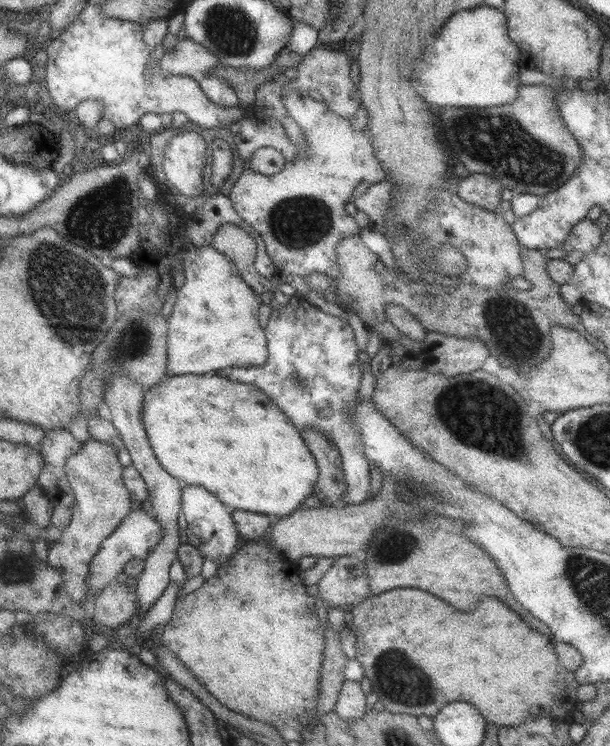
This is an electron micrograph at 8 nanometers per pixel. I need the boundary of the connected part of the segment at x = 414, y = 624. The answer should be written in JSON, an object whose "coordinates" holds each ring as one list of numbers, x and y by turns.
{"coordinates":[[418,588,391,589,376,595,369,594,361,603,348,608,351,613,350,627,356,638,355,659,360,662,364,670,364,676,369,679,371,691,375,692,377,698,383,702,383,708,389,712,413,715,414,717,425,715,432,718,432,716,440,710,441,706,445,706,445,702,463,700,463,702,473,704,473,706,481,712,483,718,487,718,489,722,493,722,493,724,496,724,498,727,516,727,533,716,553,716,565,719,565,713,563,711,560,712,563,702,568,702,569,714,575,710,573,704,577,704,577,688,579,684,576,680,573,680,574,671,565,670,565,668,557,662,557,656,555,656,555,652,553,652,553,644,549,642,549,638,545,638,545,636,537,634,535,630,531,630,511,608,507,608,503,602,499,602,499,600,495,600,495,598,485,598,485,600,477,606,475,612,465,614,465,612,457,612,457,610,451,612,451,606,449,606,447,602,441,602,441,600,435,598,433,594,423,592,423,590,419,590]]}

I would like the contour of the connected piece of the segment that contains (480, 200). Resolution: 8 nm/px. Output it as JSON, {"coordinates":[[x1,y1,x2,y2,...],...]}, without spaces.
{"coordinates":[[471,173,457,183,456,193,459,195,459,198,462,198,469,204,491,212,500,208,498,204,499,200,501,200,501,191,503,189,502,184,497,182,495,178,491,178,488,174]]}

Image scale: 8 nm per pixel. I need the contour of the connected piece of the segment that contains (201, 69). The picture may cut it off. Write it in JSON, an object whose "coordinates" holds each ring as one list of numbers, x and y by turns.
{"coordinates":[[180,39,170,52,161,57,159,67,161,72,168,72,168,74,198,78,209,75,210,70,218,64,222,65,218,61,218,58,204,46,189,39]]}

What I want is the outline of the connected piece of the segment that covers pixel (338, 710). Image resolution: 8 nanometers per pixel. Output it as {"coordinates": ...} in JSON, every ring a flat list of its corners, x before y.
{"coordinates":[[344,679,333,712,347,723,361,718,365,714,365,695,359,681]]}

